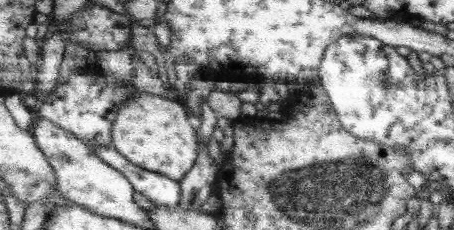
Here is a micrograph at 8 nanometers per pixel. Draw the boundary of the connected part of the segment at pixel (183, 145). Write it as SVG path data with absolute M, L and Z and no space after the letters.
M144 93L144 95L136 95L132 99L128 99L123 104L123 109L118 113L117 120L113 128L112 145L120 152L128 161L148 169L156 171L156 173L164 174L170 179L180 181L186 176L186 173L193 169L196 163L196 149L200 148L196 141L196 131L190 127L188 123L188 115L184 111L182 105L174 103L172 96L157 96L154 94Z

